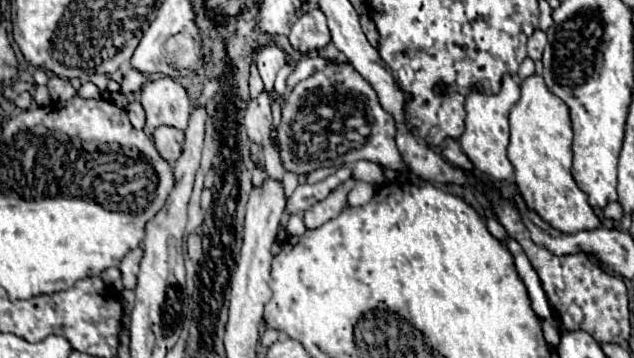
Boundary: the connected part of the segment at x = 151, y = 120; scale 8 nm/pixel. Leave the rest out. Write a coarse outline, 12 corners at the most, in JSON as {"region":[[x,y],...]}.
{"region":[[169,76],[145,82],[147,130],[185,130],[191,112],[185,88]]}

